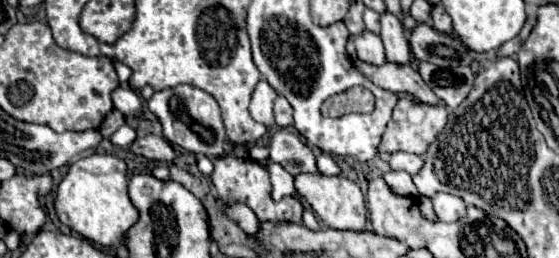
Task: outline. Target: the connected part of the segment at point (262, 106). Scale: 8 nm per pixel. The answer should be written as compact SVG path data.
M261 79L261 81L257 83L253 95L251 95L251 105L249 105L249 113L251 113L251 117L253 117L255 121L267 125L267 127L275 125L273 109L271 109L275 97L277 97L275 89L273 89L265 79Z

